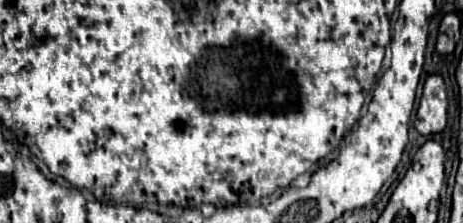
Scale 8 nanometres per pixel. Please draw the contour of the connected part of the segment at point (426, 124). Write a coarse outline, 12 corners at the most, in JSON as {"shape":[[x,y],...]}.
{"shape":[[425,81],[413,125],[421,135],[443,131],[447,121],[445,81]]}

